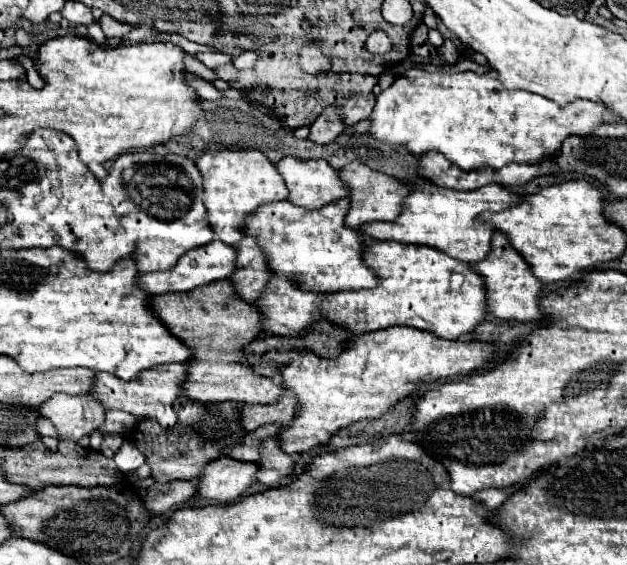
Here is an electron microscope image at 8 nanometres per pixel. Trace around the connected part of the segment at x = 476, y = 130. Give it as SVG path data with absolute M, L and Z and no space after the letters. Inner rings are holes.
M413 68L403 70L389 88L381 90L381 94L377 96L377 104L369 116L369 134L383 144L407 150L415 158L421 158L427 152L441 152L447 160L451 160L463 170L473 170L481 166L501 168L511 162L543 162L543 156L557 154L561 150L561 144L569 134L587 134L597 128L603 122L603 114L605 106L601 104L579 100L567 106L557 106L555 102L539 94L531 94L527 90L509 90L499 82L495 70L479 75L473 71L445 74Z

